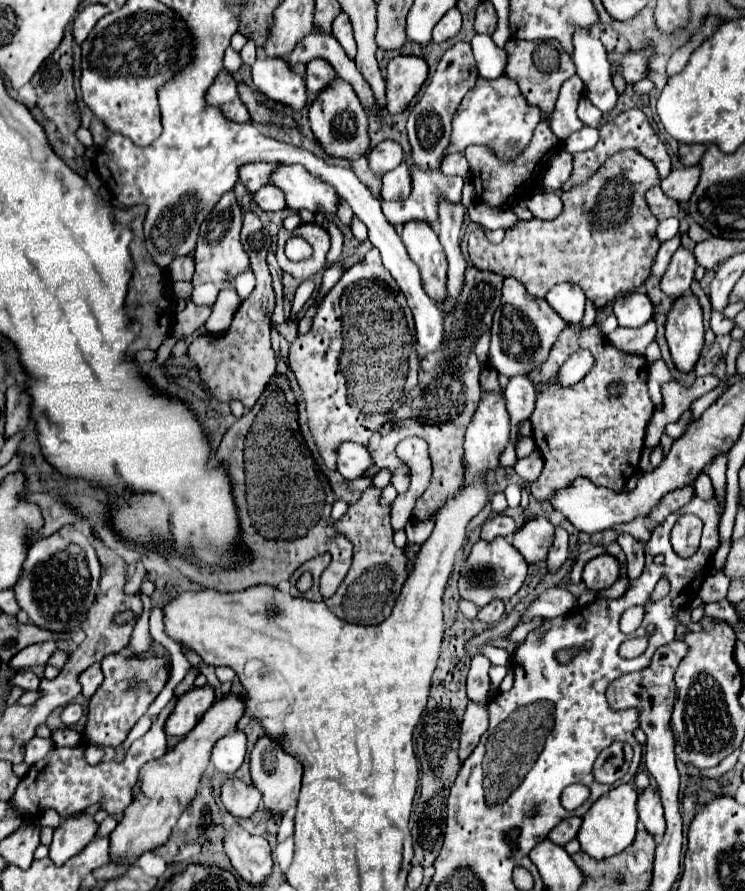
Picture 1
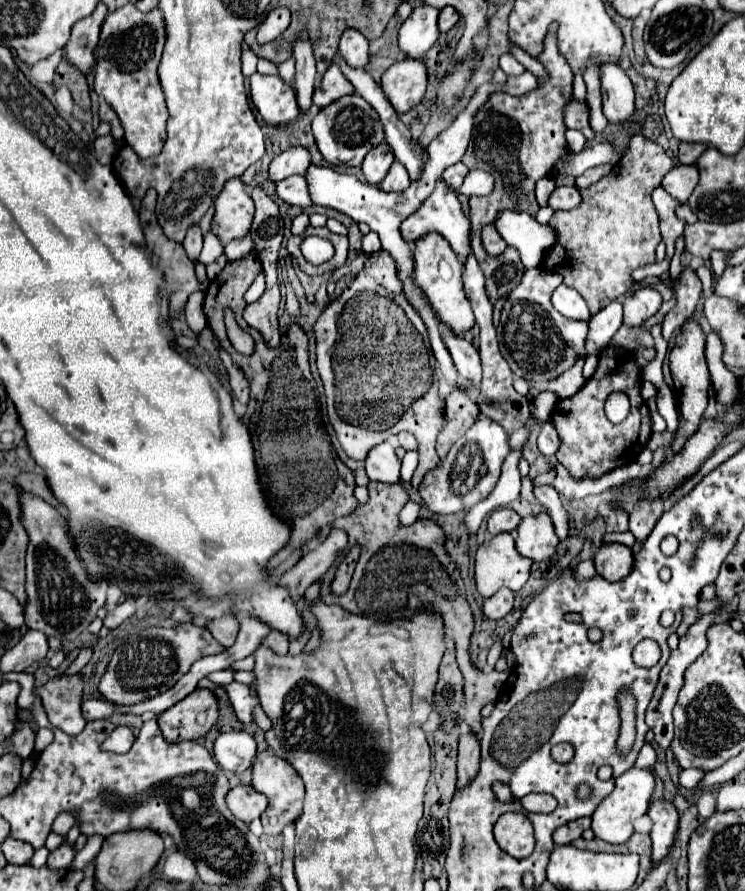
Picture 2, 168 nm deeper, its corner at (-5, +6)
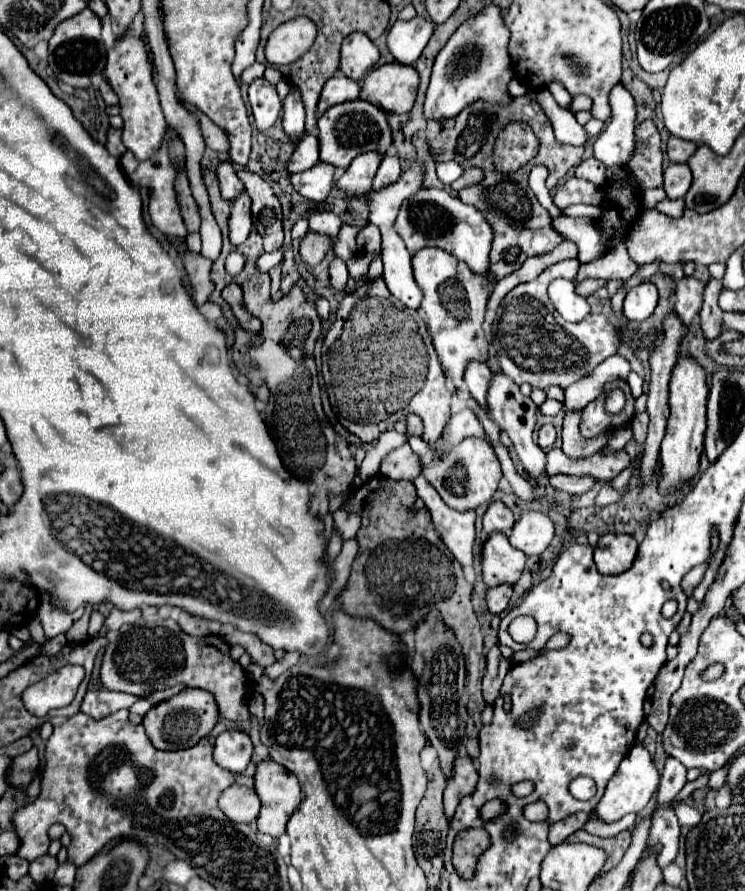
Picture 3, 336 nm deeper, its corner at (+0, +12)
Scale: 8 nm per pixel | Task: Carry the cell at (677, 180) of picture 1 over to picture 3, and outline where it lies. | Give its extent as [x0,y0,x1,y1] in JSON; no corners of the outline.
[664,164,692,200]

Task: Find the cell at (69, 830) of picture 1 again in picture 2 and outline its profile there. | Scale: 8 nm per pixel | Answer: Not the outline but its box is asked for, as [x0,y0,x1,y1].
[47,840,77,868]

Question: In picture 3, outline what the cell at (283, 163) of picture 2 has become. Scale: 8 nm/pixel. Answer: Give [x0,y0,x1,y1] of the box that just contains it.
[288,134,320,172]

